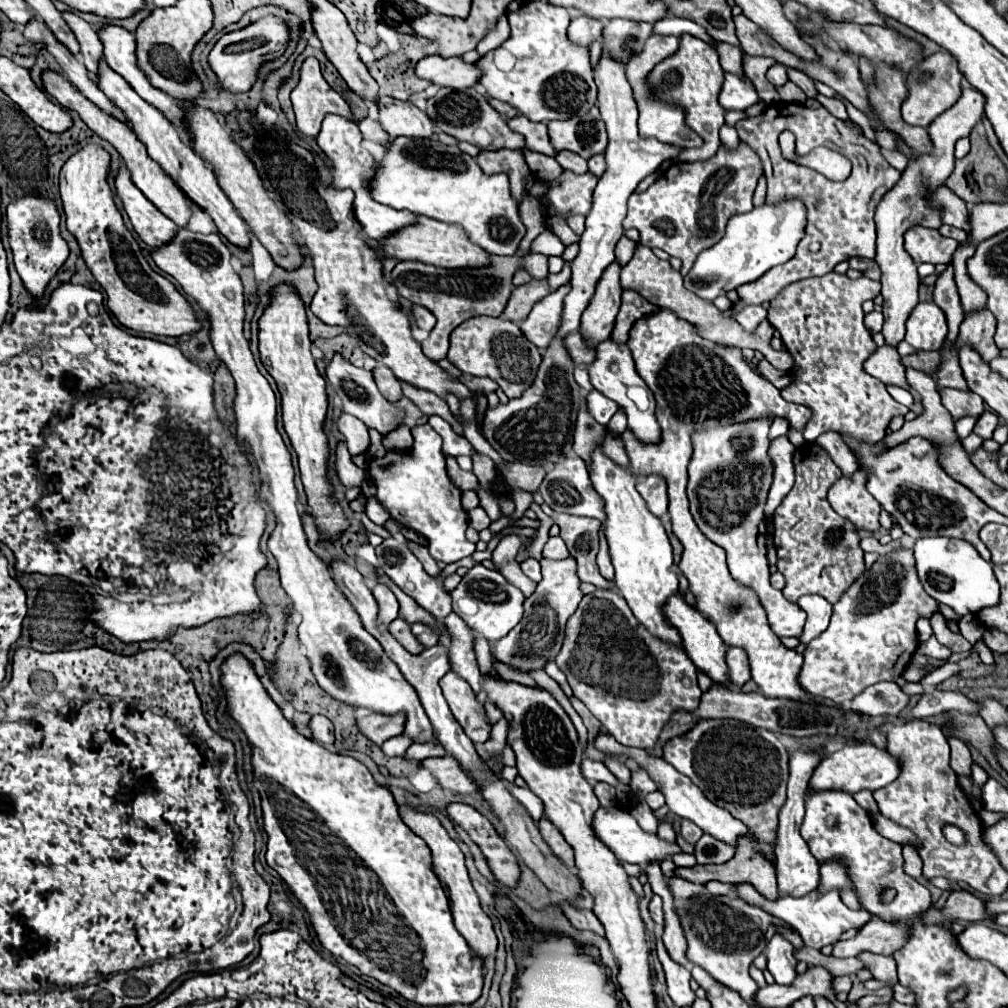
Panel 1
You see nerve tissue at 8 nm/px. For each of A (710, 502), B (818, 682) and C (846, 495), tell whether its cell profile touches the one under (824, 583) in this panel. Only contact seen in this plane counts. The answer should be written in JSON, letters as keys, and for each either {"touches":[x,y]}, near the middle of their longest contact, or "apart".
{"A":{"touches":[787,598]},"B":{"touches":[849,587]},"C":{"touches":[835,510]}}

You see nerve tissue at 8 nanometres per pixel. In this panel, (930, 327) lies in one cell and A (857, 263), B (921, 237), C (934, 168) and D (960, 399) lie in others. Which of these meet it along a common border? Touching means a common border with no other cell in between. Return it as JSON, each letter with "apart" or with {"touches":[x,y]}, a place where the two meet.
{"A":"apart","B":"apart","C":{"touches":[906,319]},"D":"apart"}

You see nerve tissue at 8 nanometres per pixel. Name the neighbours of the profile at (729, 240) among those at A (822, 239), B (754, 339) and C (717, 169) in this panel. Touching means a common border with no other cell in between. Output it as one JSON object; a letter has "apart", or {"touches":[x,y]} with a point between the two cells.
{"A":{"touches":[797,244]},"B":{"touches":[695,293]},"C":{"touches":[719,240]}}

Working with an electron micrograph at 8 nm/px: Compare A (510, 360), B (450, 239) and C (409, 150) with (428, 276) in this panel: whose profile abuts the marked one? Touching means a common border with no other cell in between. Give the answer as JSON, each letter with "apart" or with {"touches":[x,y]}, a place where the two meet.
{"A":{"touches":[465,322]},"B":{"touches":[446,267]},"C":{"touches":[503,255]}}

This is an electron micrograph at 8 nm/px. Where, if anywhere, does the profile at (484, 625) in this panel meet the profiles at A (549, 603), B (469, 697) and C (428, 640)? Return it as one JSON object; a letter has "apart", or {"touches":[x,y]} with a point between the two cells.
{"A":{"touches":[515,626]},"B":"apart","C":"apart"}

